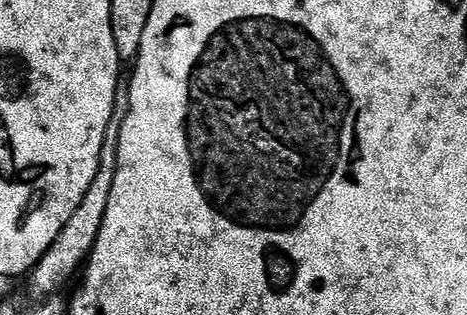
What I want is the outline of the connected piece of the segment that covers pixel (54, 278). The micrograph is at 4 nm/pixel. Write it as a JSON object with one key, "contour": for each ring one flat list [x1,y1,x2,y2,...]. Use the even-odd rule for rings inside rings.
{"contour":[[120,91,116,95,114,104,114,118,108,127,108,135,104,139,104,147,100,151,100,167,96,171,96,179,92,179,92,187,88,187,88,195,84,195,84,203,76,207,72,219,68,219,64,231,48,247,48,251,40,259,40,263,29,274,30,289,35,293,35,298,45,299,55,296,74,276,79,276,80,270,90,259,90,252,94,250,96,239,100,235,100,227,104,227,104,215,108,211,108,198,112,195,112,183,116,179,116,167,118,166,118,144,120,143,120,131,126,118,126,112,130,106,130,94]]}

